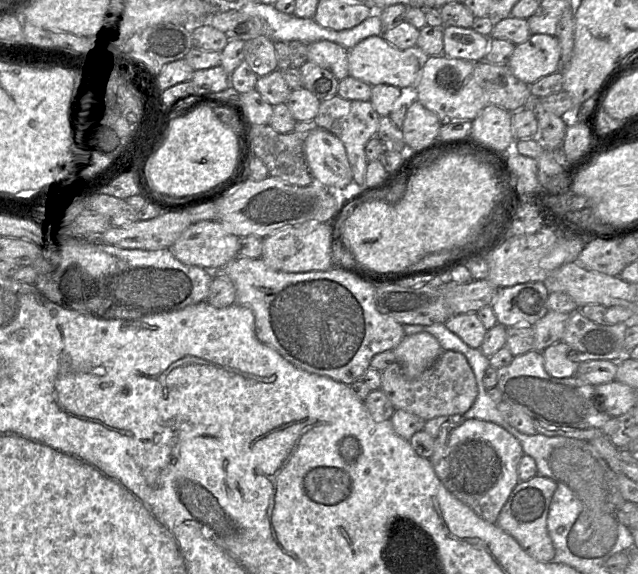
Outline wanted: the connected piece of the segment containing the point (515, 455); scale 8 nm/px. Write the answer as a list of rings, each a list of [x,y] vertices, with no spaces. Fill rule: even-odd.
[[[466,419],[435,438],[430,463],[447,490],[480,518],[495,524],[510,493],[520,482],[518,465],[524,455],[520,442],[501,426],[481,419]]]

